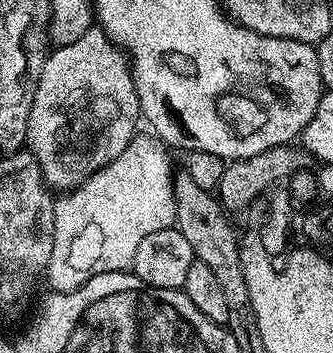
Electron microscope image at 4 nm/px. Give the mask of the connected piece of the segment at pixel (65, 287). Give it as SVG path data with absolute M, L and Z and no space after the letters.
M160 140L127 143L123 155L87 178L76 189L70 189L55 201L55 247L47 270L49 289L54 293L70 293L85 281L100 273L119 273L130 268L135 259L135 245L147 235L164 233L174 228L175 195L173 194L174 166L169 166L170 150Z

